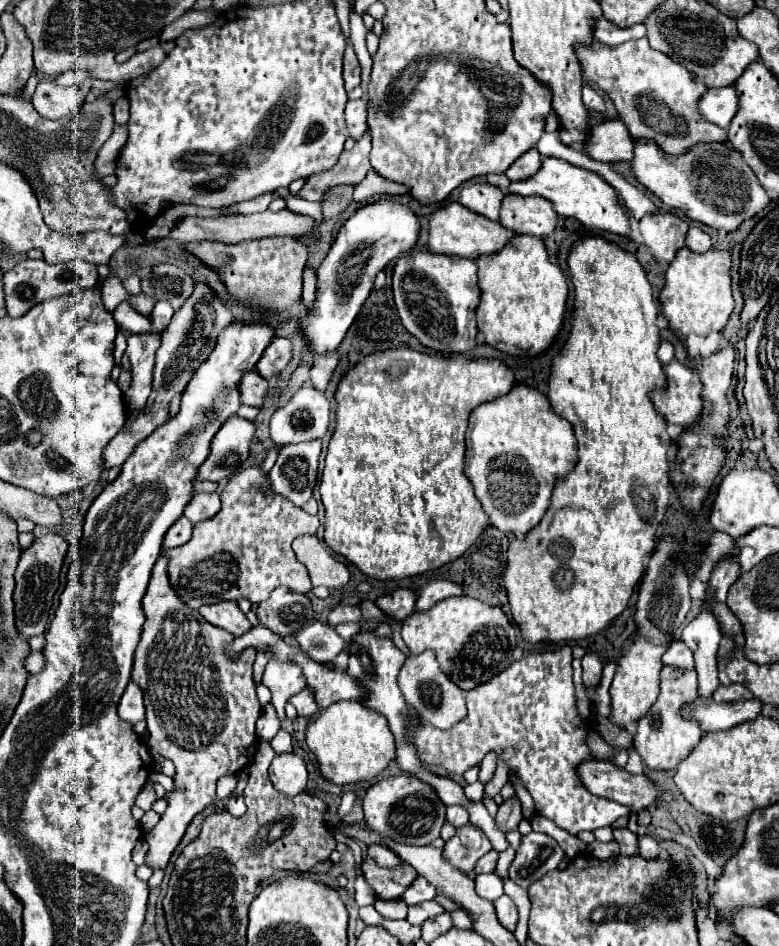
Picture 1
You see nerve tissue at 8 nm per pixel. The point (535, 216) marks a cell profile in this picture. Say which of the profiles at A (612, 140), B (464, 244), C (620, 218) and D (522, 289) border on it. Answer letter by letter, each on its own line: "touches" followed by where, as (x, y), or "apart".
A: apart
B: touches (506, 227)
C: touches (538, 195)
D: touches (530, 234)

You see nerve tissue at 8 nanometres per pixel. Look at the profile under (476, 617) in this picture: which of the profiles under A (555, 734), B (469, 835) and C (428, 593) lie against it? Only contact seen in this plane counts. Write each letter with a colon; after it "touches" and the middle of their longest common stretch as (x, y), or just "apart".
A: touches (490, 678)
B: apart
C: touches (438, 601)

